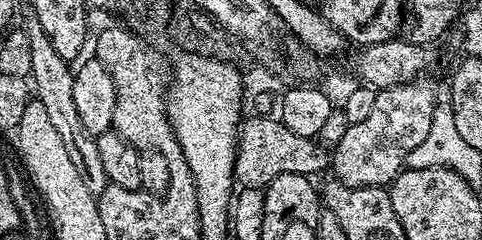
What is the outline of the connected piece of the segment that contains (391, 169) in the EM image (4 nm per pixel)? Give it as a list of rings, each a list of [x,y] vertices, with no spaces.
[[[423,80],[406,82],[376,93],[376,104],[360,124],[352,124],[344,132],[344,140],[332,150],[333,177],[346,186],[389,187],[406,166],[406,157],[417,148],[432,128],[432,112],[436,105],[434,90]]]

